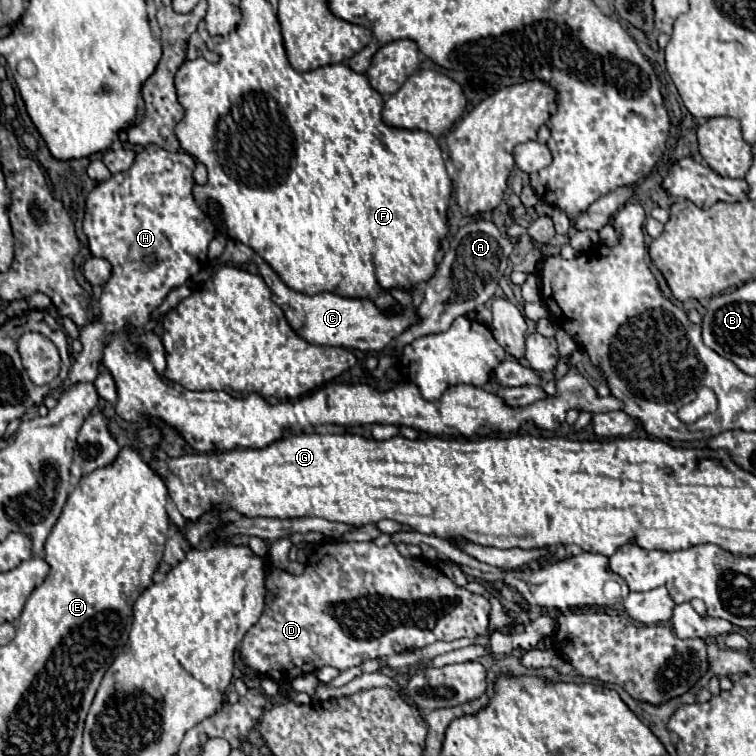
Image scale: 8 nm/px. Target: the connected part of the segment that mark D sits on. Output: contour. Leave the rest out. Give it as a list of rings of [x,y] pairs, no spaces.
[[[324,541],[310,555],[302,575],[294,577],[270,565],[266,577],[266,609],[260,621],[244,635],[240,657],[258,675],[278,683],[292,681],[302,673],[314,673],[324,665],[346,671],[364,659],[390,657],[434,641],[476,637],[482,635],[488,625],[490,603],[484,597],[458,587],[422,557],[402,557],[394,543],[378,547],[374,541]]]

